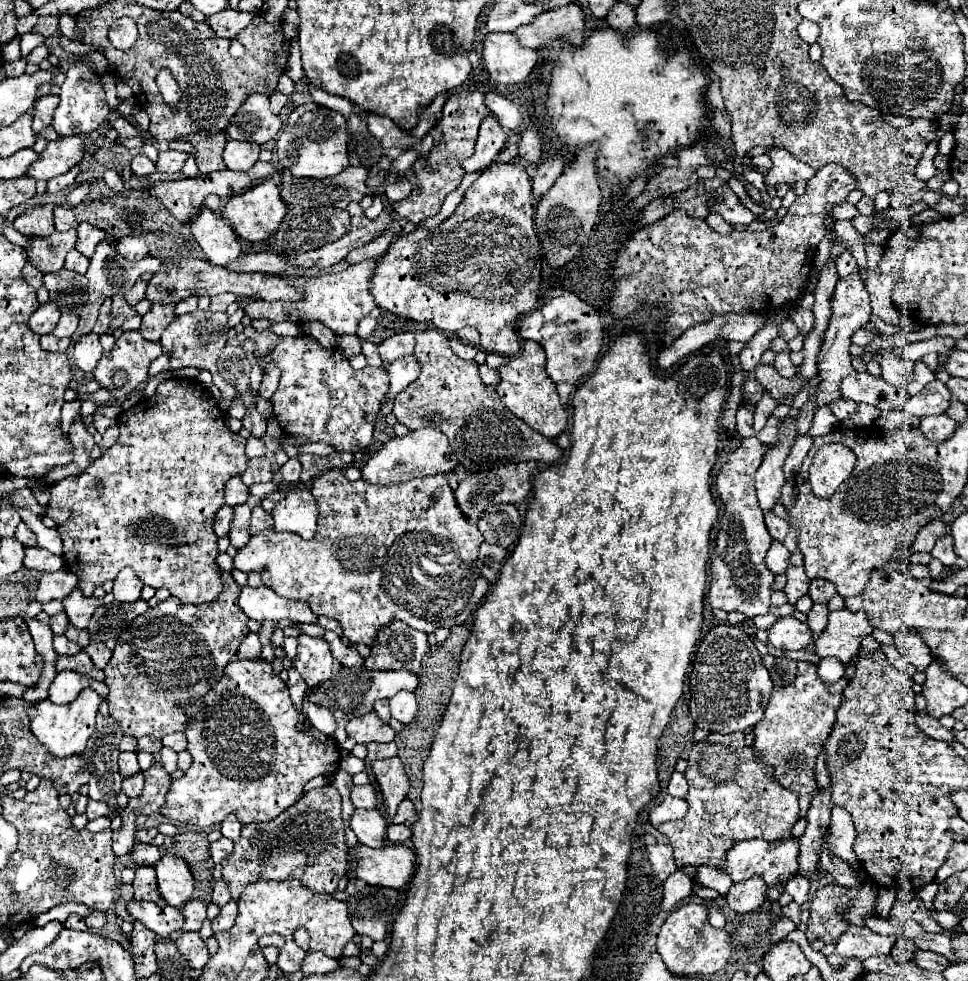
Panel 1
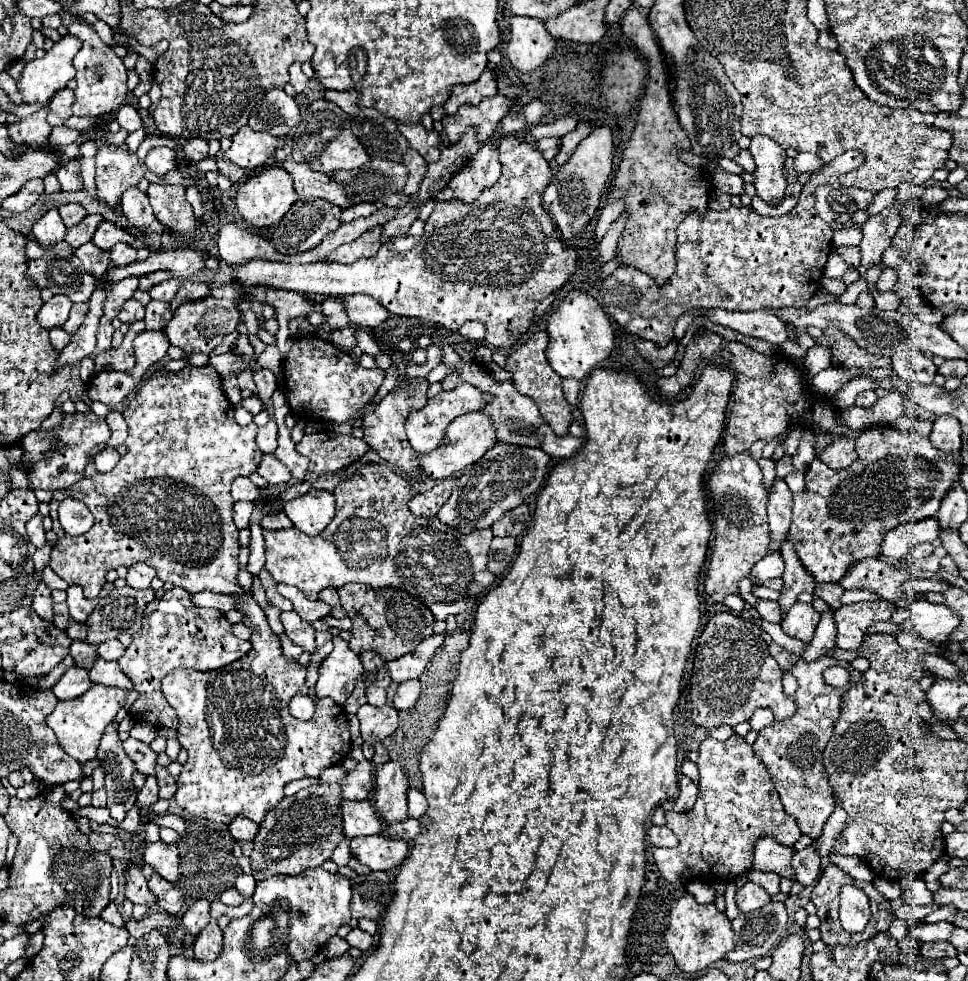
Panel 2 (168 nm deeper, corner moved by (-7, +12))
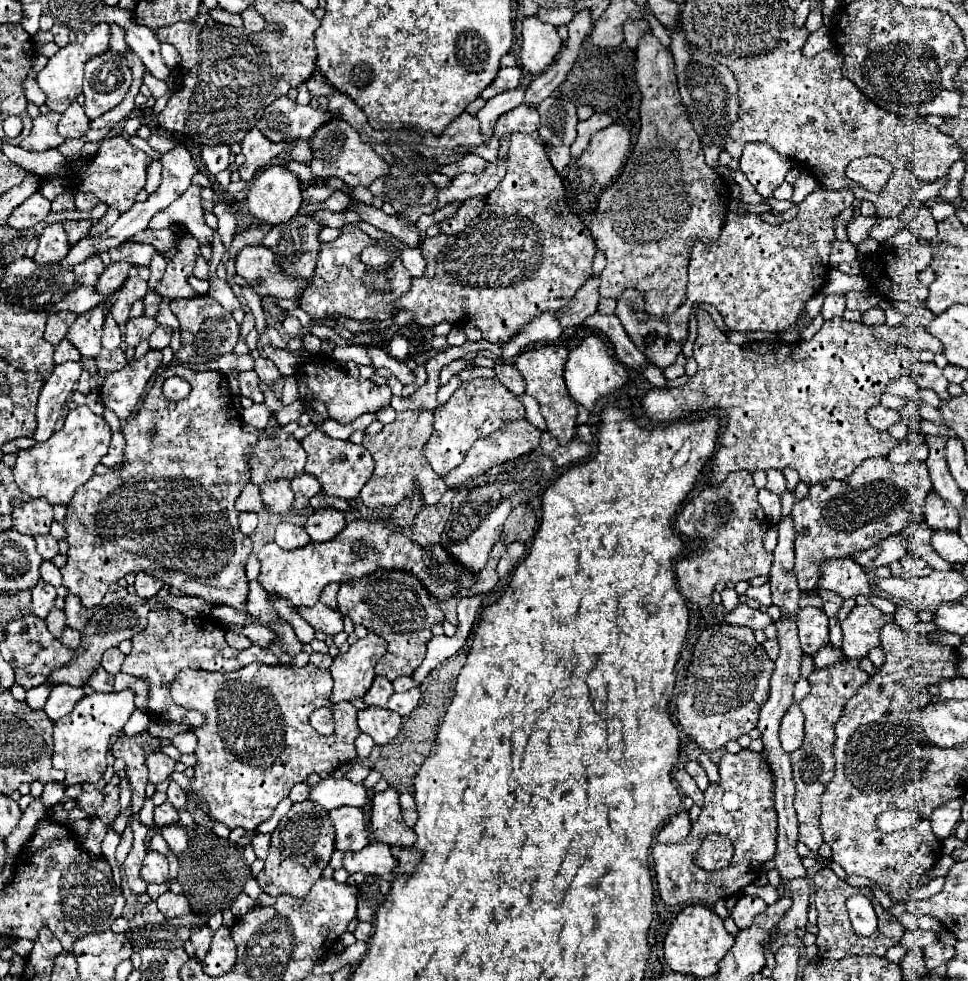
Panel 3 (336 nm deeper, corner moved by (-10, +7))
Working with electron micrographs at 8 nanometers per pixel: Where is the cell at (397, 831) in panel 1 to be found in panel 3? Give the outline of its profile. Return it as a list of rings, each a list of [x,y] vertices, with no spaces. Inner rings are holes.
[[[392,847],[392,855],[398,859],[398,867],[392,871],[396,877],[414,873],[416,863],[420,861],[420,853],[414,853],[412,847]]]

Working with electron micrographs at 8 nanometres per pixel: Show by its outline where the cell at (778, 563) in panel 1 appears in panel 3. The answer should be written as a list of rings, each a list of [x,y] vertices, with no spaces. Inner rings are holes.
[[[766,583],[762,587],[750,587],[744,595],[750,597],[750,599],[754,599],[754,601],[758,601],[760,605],[766,605],[766,607],[772,605],[772,599],[770,599],[770,583]]]

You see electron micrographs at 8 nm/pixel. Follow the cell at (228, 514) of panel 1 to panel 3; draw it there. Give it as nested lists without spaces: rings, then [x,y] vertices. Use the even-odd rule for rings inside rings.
[[[240,513],[240,531],[244,535],[252,535],[258,525],[258,515],[256,513]]]

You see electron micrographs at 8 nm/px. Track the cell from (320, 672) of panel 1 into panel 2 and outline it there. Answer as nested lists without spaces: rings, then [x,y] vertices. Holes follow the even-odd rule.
[[[333,636],[333,652],[319,664],[315,694],[319,698],[331,698],[335,704],[345,706],[349,694],[353,692],[355,678],[361,674],[363,666],[359,656],[343,638]]]

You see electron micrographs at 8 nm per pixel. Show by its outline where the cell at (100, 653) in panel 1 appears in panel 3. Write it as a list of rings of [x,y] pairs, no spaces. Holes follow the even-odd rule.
[[[108,649],[102,657],[102,667],[110,673],[110,675],[116,675],[122,667],[122,661],[124,661],[124,653],[120,649]]]

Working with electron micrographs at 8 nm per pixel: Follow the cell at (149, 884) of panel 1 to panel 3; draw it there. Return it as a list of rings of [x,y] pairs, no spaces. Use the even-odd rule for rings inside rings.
[[[172,891],[162,893],[156,899],[156,905],[158,905],[158,911],[164,913],[164,917],[180,917],[180,915],[192,913],[192,907],[190,907],[186,895],[174,895]]]

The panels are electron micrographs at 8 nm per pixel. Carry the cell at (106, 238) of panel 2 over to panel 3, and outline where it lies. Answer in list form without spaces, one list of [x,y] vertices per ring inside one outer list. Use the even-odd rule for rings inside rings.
[[[122,243],[118,249],[110,249],[112,261],[128,261],[136,267],[140,265],[150,265],[152,255],[162,253],[154,245],[144,245],[144,243]]]

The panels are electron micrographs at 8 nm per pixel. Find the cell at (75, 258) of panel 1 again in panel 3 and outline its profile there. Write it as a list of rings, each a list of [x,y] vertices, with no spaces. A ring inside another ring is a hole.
[[[90,257],[90,261],[84,261],[82,265],[74,267],[74,275],[80,285],[94,285],[94,281],[98,281],[102,271],[104,271],[104,263],[100,257]]]

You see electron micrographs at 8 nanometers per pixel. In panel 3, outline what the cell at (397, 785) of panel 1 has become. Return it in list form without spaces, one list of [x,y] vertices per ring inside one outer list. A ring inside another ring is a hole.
[[[394,789],[376,793],[372,797],[370,837],[374,841],[382,841],[390,847],[392,845],[400,845],[400,847],[414,845],[414,841],[416,841],[414,831],[402,821],[398,793]]]

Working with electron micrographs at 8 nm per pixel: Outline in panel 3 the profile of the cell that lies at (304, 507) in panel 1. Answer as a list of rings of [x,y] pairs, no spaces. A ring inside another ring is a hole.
[[[336,509],[314,511],[306,521],[306,533],[312,541],[330,541],[346,527],[346,517]]]

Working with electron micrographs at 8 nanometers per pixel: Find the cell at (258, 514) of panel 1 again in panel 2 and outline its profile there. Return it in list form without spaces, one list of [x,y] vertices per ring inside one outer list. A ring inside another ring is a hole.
[[[277,512],[277,514],[269,514],[269,516],[263,516],[261,518],[261,526],[265,530],[281,530],[281,528],[291,528],[291,520],[283,514],[283,512]]]

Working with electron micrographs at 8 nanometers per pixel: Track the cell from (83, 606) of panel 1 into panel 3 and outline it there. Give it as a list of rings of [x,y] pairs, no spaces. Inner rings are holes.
[[[68,595],[66,605],[64,605],[64,613],[66,613],[66,627],[80,631],[82,625],[86,625],[86,621],[90,619],[90,613],[94,613],[94,611],[82,607],[82,603],[76,595]]]

